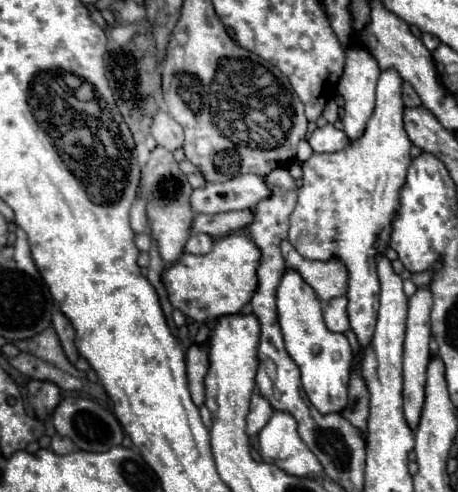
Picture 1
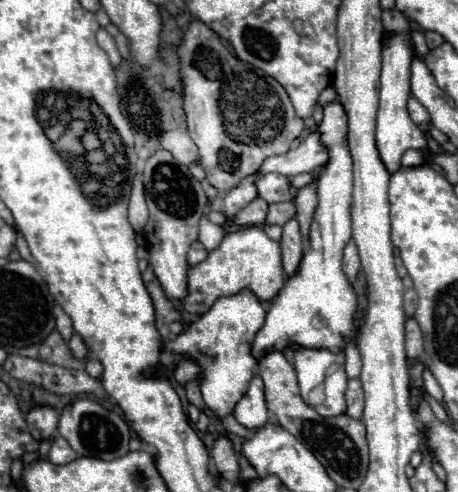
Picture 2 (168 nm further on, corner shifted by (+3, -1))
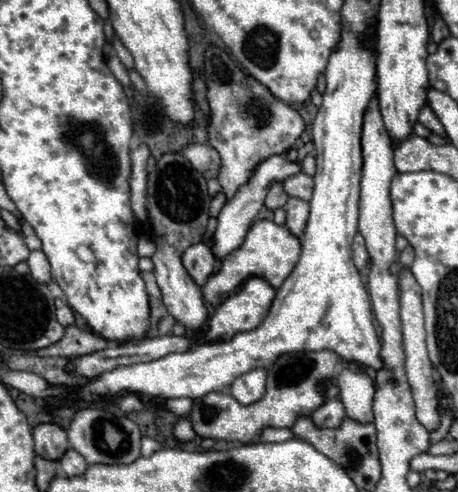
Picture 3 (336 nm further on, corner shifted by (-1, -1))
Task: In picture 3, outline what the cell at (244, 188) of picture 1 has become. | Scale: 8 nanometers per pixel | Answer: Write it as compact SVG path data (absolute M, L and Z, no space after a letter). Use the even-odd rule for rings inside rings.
M298 172L296 176L290 176L290 178L284 180L284 190L288 192L288 196L310 200L312 188L314 188L314 180L304 172Z

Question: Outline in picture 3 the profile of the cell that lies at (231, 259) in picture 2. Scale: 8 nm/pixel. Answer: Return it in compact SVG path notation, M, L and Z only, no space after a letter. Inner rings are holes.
M258 220L248 230L244 244L238 250L234 250L230 256L224 258L220 272L210 276L208 284L202 288L204 300L212 306L218 306L252 276L260 276L260 278L268 280L274 288L280 288L282 282L292 272L292 268L296 266L298 258L300 258L298 236L294 236L286 226L278 226L274 220Z

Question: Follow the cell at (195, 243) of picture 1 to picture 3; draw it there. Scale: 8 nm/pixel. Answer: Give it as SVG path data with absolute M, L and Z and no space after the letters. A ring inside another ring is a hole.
M198 242L198 244L192 244L190 248L184 250L182 254L182 264L186 268L186 272L190 274L190 278L202 288L208 280L208 276L212 274L212 268L214 268L214 254L210 252L210 248L204 244L204 242Z

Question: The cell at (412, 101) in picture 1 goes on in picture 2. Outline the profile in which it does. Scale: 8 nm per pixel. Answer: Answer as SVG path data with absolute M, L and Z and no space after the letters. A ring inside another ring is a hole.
M414 96L408 98L408 114L410 114L410 118L412 118L418 126L424 126L424 124L430 122L430 116L428 116L426 108L424 108Z

